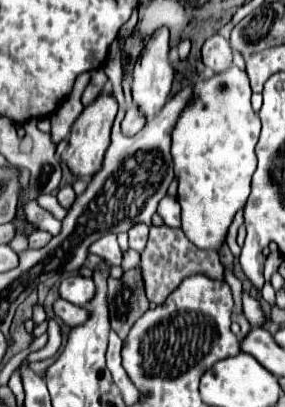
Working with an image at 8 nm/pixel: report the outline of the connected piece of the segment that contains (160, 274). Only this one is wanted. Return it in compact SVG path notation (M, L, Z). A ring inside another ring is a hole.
M162 225L162 227L150 227L148 245L142 251L140 271L142 271L148 301L154 305L162 305L166 301L166 297L182 283L182 279L188 277L188 273L208 273L208 277L222 279L224 267L222 267L216 251L198 249L194 243L190 243L186 239L182 229L172 229L172 227Z

